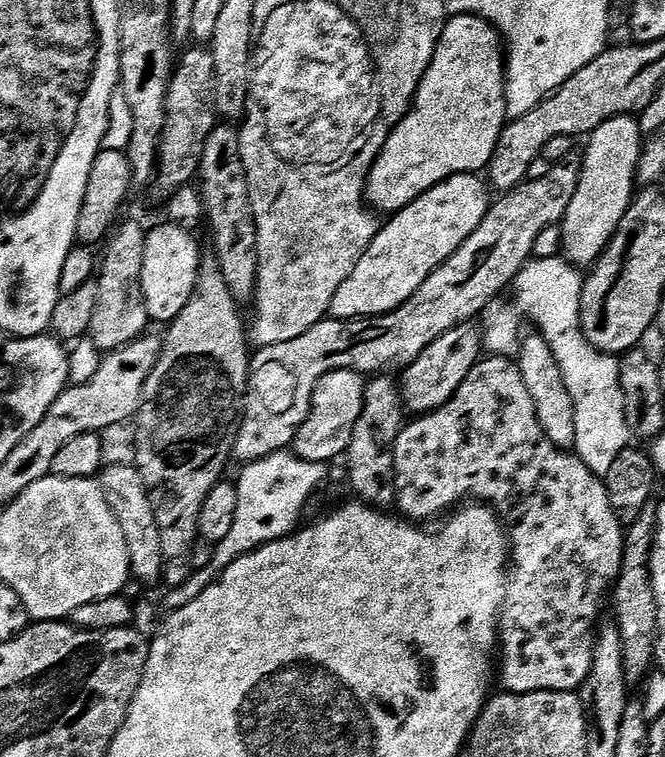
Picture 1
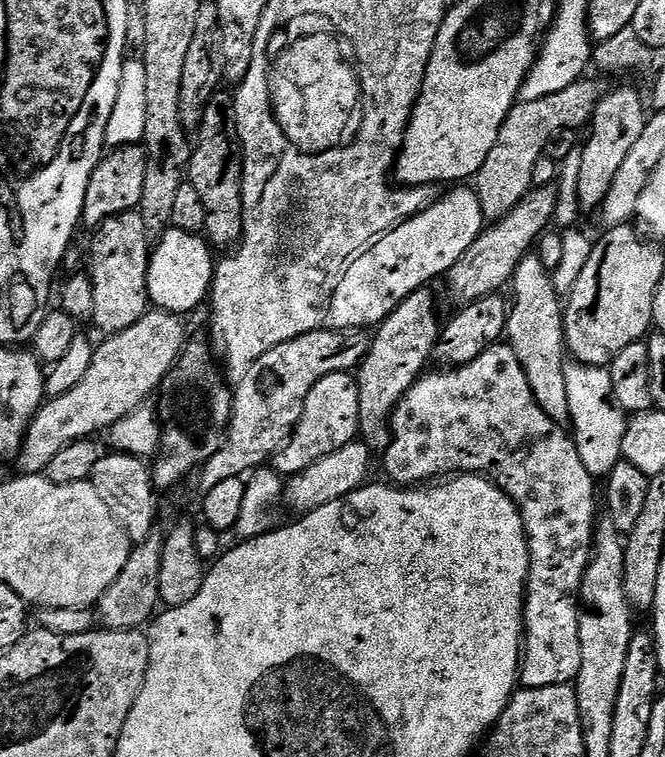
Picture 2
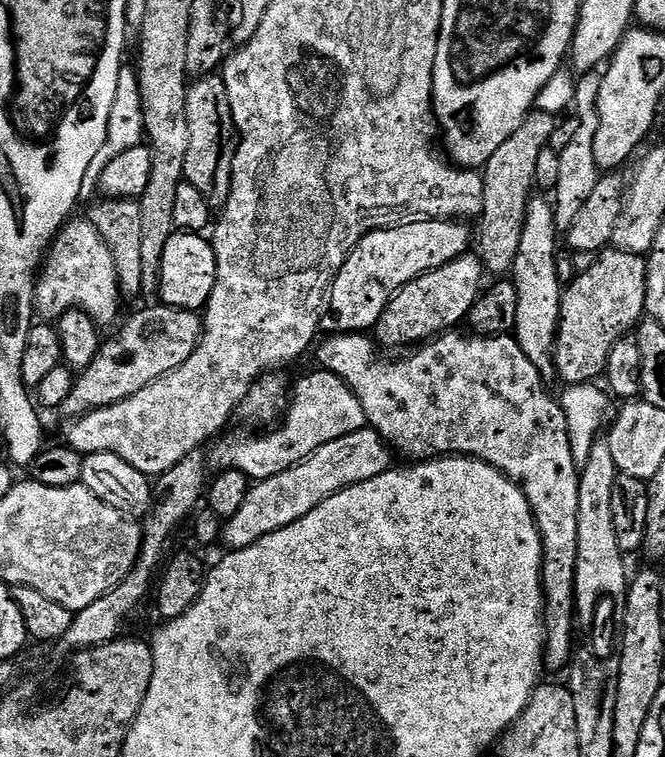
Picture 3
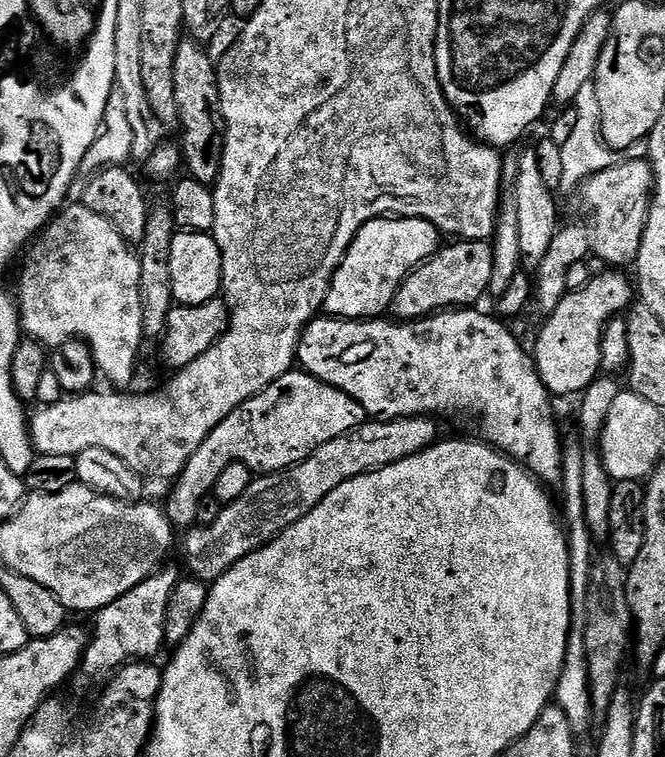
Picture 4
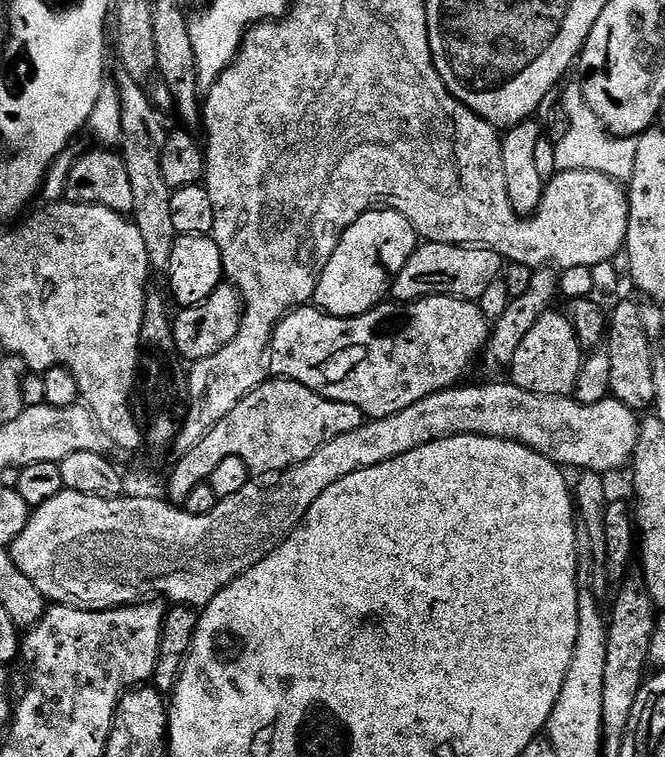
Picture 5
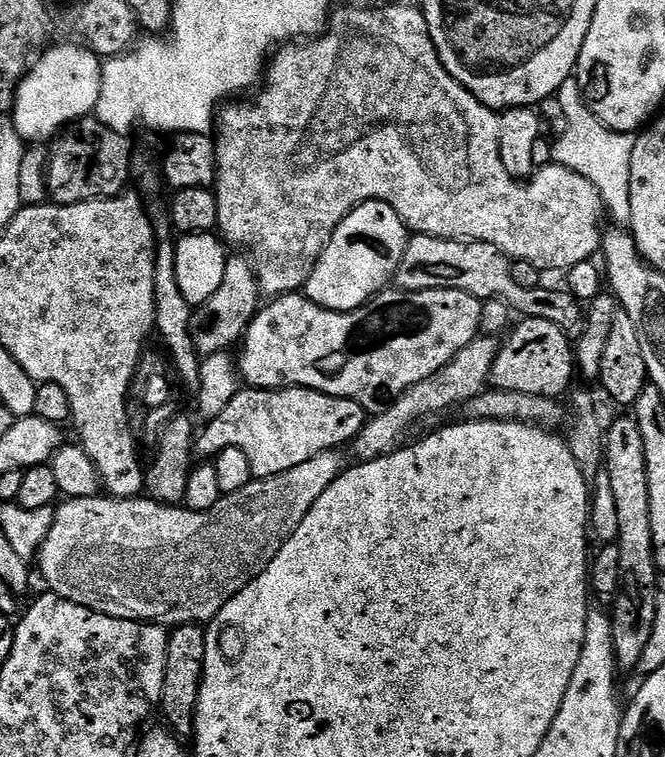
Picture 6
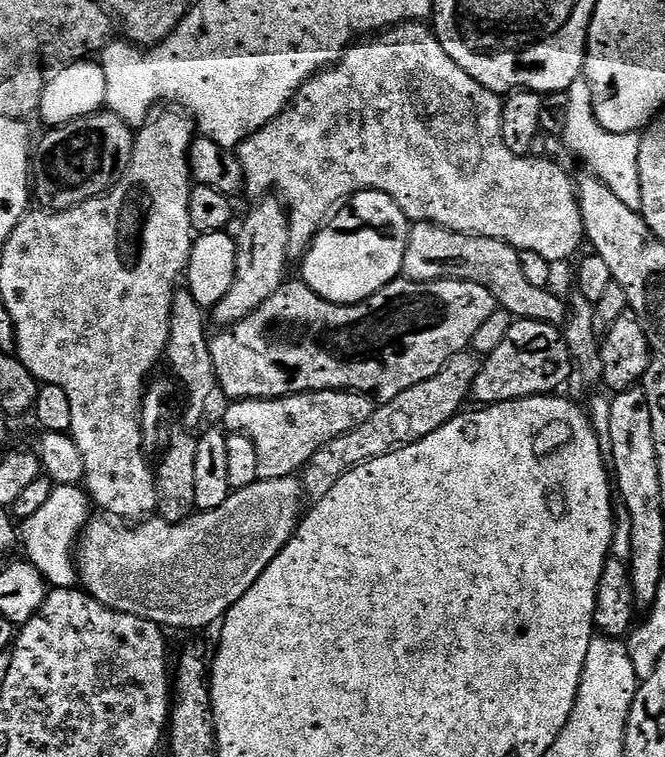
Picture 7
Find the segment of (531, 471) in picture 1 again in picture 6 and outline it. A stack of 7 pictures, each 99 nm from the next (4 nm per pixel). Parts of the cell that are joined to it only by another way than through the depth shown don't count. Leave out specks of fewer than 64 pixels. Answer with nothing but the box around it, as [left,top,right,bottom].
[238,286,485,410]

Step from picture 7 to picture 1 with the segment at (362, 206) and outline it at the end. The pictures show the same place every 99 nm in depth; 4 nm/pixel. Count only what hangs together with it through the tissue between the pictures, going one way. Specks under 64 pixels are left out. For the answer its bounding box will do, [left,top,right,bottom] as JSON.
[330,172,490,320]

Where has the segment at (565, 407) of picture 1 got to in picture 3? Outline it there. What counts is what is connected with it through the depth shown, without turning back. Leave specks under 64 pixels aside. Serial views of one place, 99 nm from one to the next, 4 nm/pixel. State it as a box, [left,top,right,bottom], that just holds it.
[510,194,562,382]

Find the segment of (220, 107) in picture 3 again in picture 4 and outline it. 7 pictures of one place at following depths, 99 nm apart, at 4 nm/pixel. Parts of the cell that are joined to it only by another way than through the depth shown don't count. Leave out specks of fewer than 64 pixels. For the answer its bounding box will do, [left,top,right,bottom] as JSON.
[174,38,224,186]

